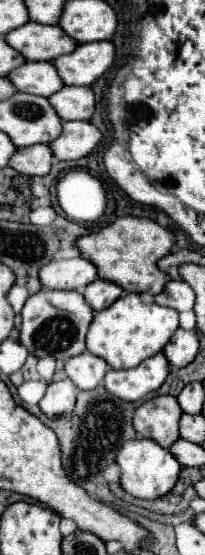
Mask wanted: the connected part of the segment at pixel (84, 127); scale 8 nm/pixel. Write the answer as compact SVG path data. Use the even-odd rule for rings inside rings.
M65 122L61 136L49 146L57 160L79 160L87 156L101 138L101 130L91 122Z

